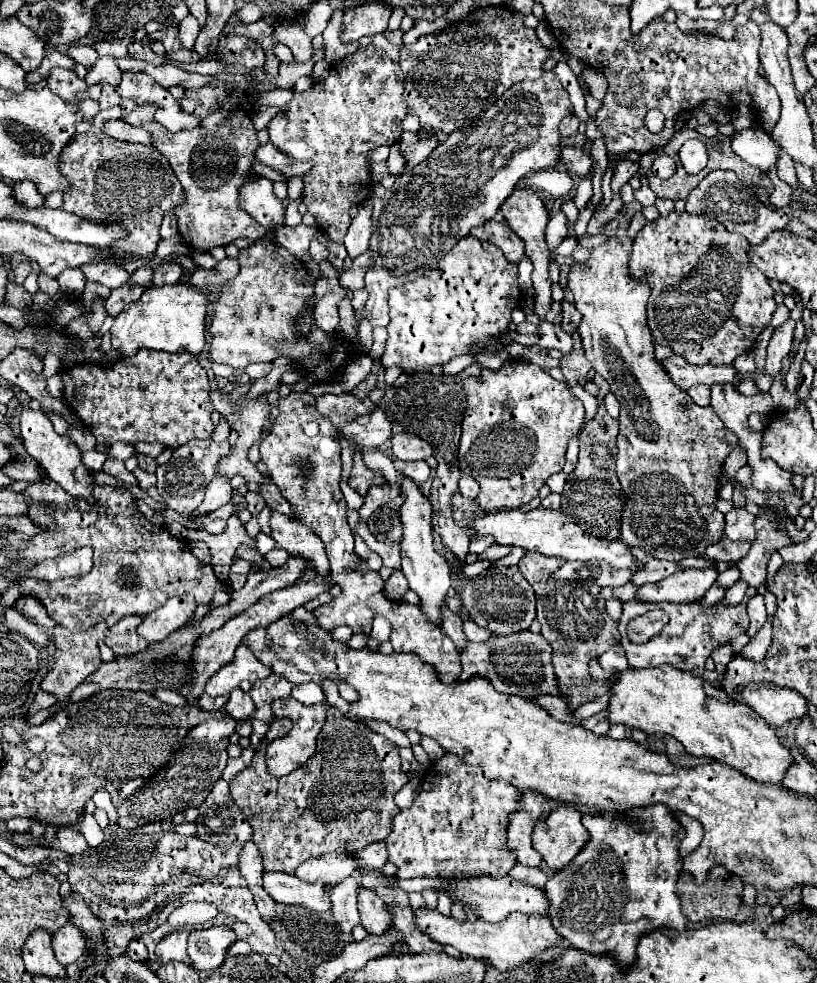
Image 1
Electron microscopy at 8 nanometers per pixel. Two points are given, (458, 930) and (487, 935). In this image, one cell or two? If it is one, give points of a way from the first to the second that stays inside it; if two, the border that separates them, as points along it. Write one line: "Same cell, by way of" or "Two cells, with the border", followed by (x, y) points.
Same cell, by way of (472, 938)

